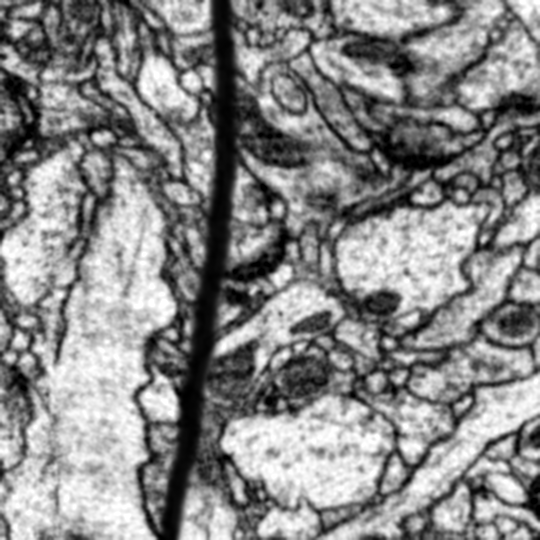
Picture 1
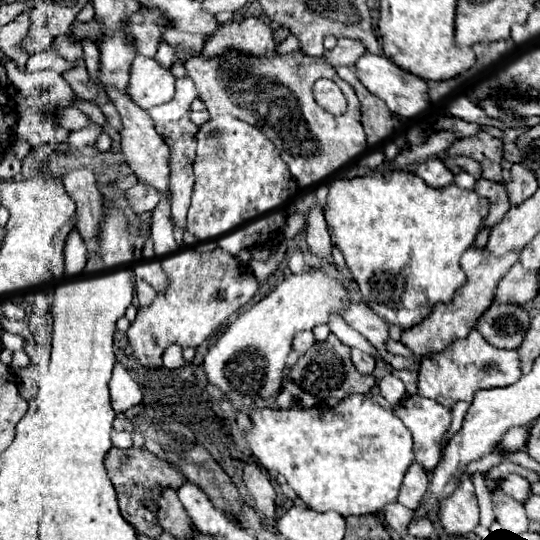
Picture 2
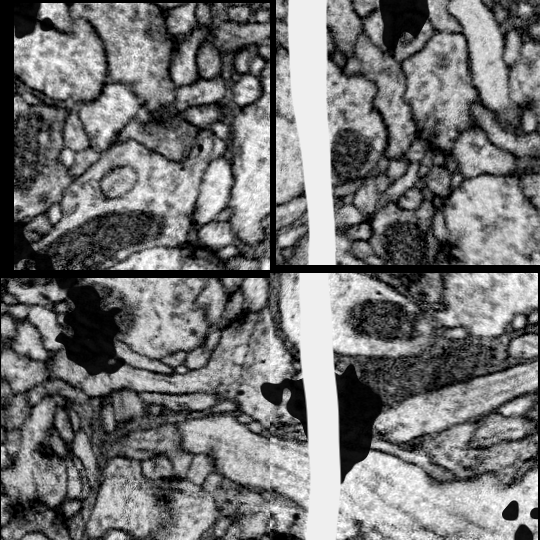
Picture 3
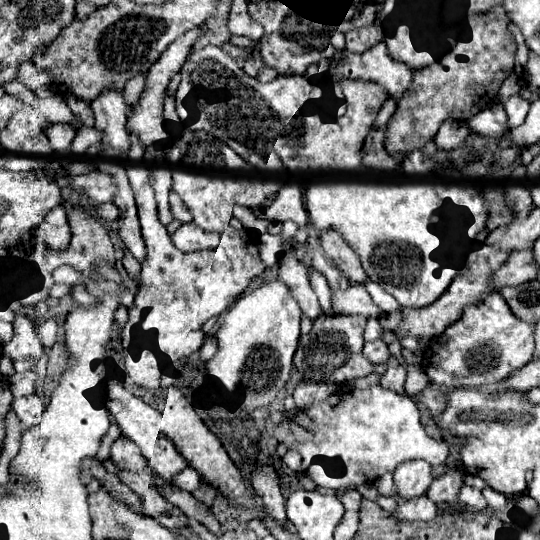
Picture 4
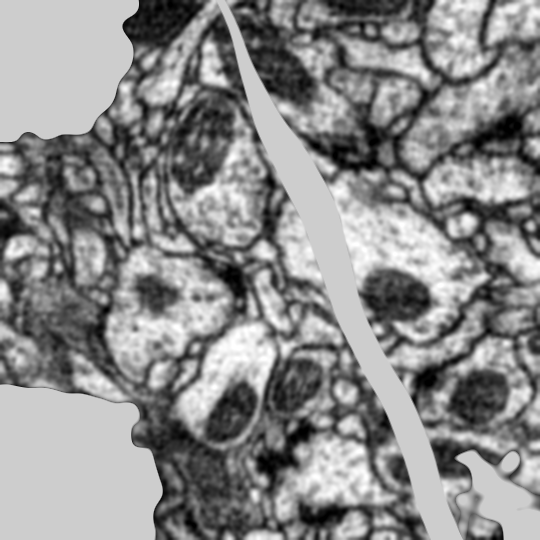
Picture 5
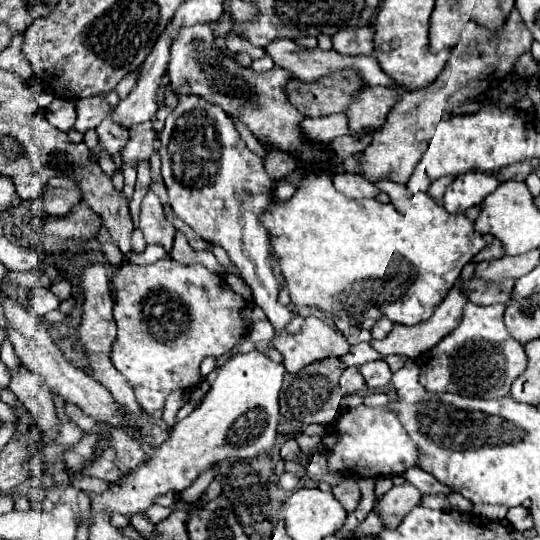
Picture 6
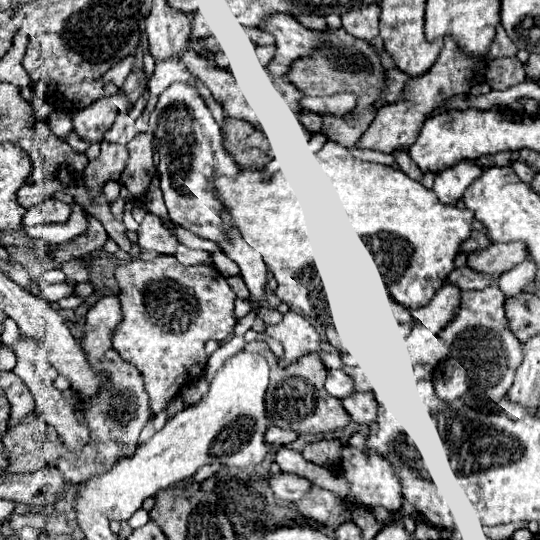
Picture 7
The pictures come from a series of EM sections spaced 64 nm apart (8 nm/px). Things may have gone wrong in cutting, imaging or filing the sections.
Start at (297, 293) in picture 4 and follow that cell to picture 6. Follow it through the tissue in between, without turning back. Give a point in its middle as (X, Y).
(213, 184)

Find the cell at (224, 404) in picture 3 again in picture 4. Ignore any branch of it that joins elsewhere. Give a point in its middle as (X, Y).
(132, 266)

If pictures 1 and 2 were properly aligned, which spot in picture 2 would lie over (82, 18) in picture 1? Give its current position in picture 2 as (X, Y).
(66, 7)

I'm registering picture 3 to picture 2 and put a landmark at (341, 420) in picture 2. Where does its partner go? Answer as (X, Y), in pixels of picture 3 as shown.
(463, 244)

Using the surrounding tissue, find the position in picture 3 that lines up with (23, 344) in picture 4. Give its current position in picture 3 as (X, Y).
(248, 521)

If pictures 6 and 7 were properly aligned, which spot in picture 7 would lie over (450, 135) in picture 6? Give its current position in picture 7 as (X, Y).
(438, 130)

